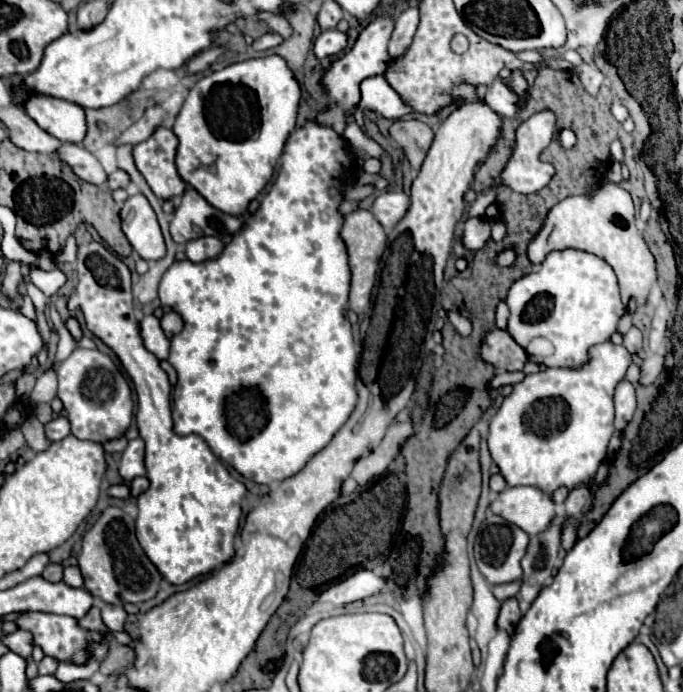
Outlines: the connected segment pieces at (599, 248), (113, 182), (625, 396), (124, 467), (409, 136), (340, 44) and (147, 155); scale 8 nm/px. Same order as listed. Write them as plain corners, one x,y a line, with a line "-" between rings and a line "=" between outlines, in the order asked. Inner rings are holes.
607,183
597,189
593,195
573,195
557,205
545,217
539,233
529,241
527,255
533,265
539,265
547,253
555,249
581,249
605,259
619,281
621,300
626,308
630,299
635,299
639,305
645,303
651,285
657,279
655,259
647,249
645,241
639,237
635,227
635,211
633,201
625,189
615,183
=
113,171
109,177
107,177
107,187
111,191
119,189
119,187
127,187
129,185
129,175
125,171
=
621,381
615,391
615,429
621,431
635,411
635,387
629,381
=
140,437
128,443
127,449
121,455
121,463
119,463
119,475
125,481
131,481
139,475
145,475
143,453
145,453
145,443
=
395,121
389,129
389,135
405,153
411,167
419,169
431,147
433,131
421,121
=
327,29
315,39
315,55
319,59
329,57
329,55
337,55
345,47
347,47
347,35
337,29
=
157,127
149,139
133,147
135,165
159,199
179,197
185,191
185,181
175,167
177,145
177,135
171,129

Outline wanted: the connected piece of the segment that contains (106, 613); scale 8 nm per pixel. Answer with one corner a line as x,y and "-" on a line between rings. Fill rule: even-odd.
103,605
101,619
109,631
123,631
123,623
127,619
127,613
119,605

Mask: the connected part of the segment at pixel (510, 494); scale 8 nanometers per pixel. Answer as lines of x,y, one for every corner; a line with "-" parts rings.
511,487
497,495
491,511
509,523
521,527
527,535
541,533
555,517
555,505
549,495
533,487

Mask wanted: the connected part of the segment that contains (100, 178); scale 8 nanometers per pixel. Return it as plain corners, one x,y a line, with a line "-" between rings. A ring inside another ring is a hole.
63,143
57,153
55,153
61,161
65,161
73,173
87,181
87,183
93,183
93,185
103,185
105,183
105,177
107,173
103,171
101,163
97,161
95,155
91,155
85,147
81,145
71,145
71,143

